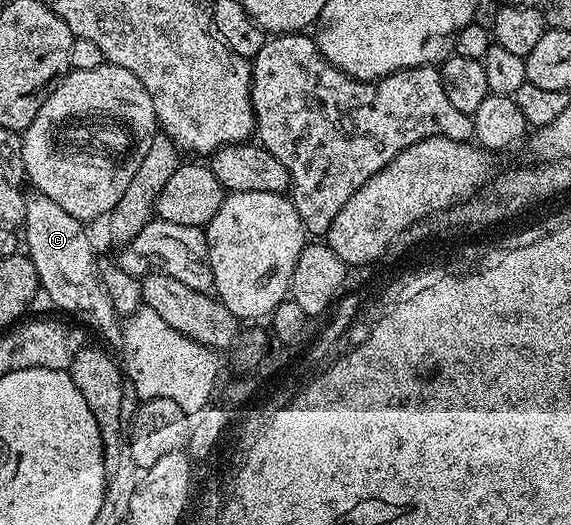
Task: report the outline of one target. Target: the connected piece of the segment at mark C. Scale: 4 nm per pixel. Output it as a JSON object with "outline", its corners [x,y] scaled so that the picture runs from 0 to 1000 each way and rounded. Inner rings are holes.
{"outline":[[[53,373],[46,381],[44,438],[42,469],[47,469],[49,488],[60,499],[77,560],[102,583],[131,583],[140,596],[158,598],[161,611],[173,613],[186,627],[189,642],[205,646],[210,606],[200,596],[196,571],[173,537],[161,499],[158,507],[156,480],[144,476],[145,425],[119,411],[105,389],[91,389],[91,381],[72,373]]]}

